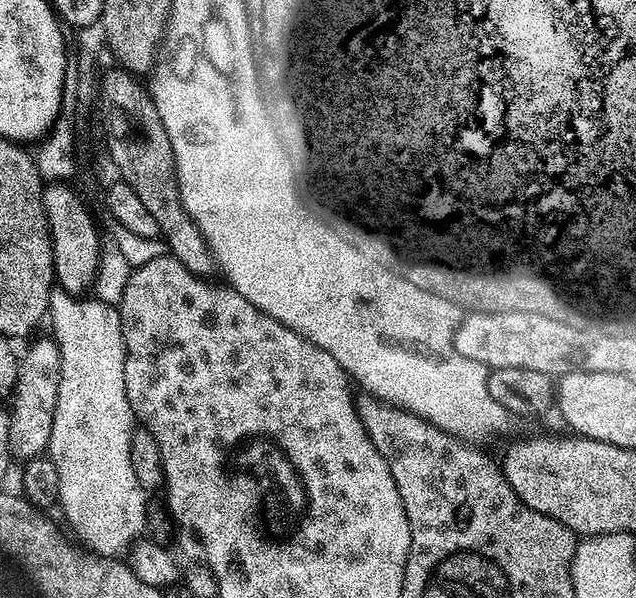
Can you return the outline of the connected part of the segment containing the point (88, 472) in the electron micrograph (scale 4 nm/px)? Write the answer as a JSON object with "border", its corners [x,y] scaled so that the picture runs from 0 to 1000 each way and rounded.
{"border":[[[86,478],[77,490],[77,517],[74,520],[75,542],[82,547],[82,565],[96,584],[94,657],[88,664],[88,697],[82,704],[82,731],[75,749],[75,763],[86,774],[93,798],[93,824],[90,839],[97,844],[97,855],[110,873],[118,891],[137,908],[140,920],[151,928],[162,928],[167,935],[184,935],[197,930],[211,910],[225,900],[223,886],[230,881],[230,834],[231,823],[225,821],[217,794],[208,791],[208,771],[201,766],[208,744],[208,724],[214,712],[211,686],[201,671],[201,651],[195,644],[195,615],[198,612],[200,587],[195,570],[190,518],[181,512],[156,503],[153,498],[112,495],[94,478]]]}

